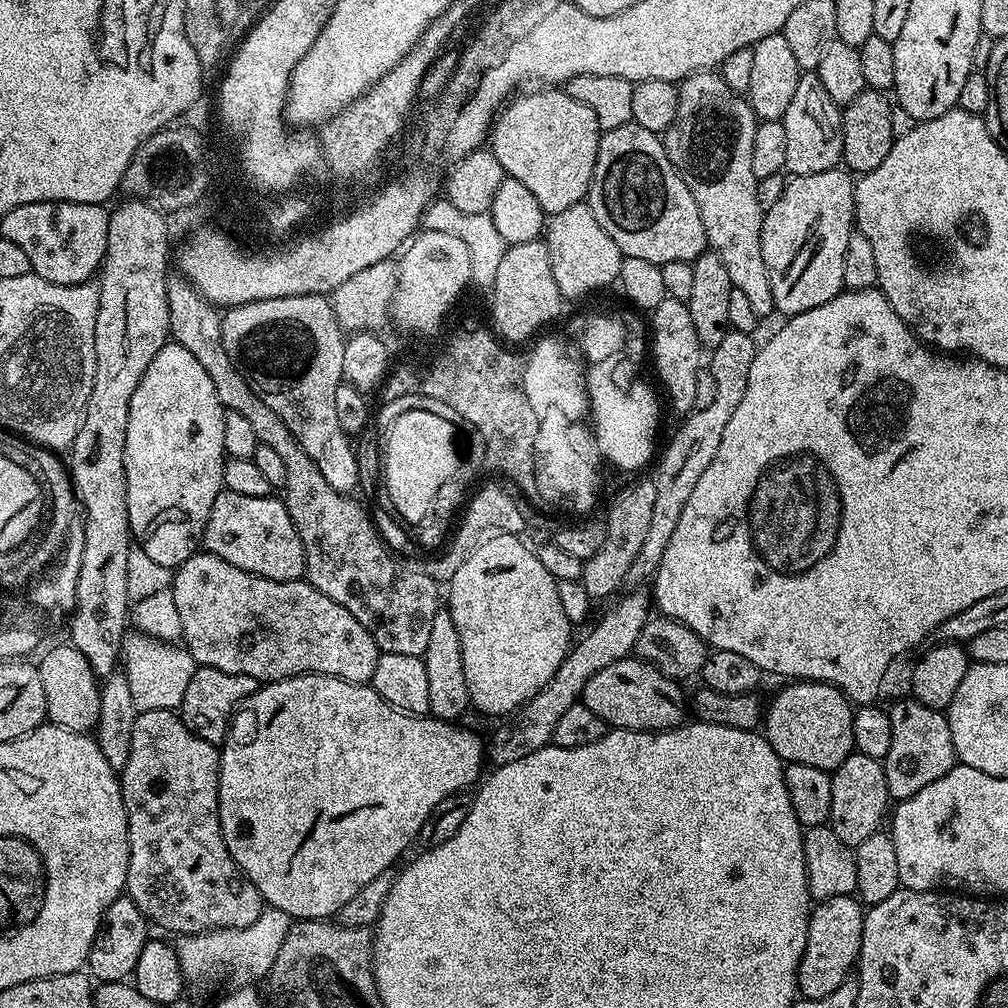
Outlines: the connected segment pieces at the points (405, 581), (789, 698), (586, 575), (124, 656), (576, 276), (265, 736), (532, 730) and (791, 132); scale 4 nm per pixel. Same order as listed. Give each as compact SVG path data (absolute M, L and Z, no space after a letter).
M179 274L169 275L166 286L166 302L168 303L168 313L170 322L168 330L171 339L177 344L186 346L190 354L202 365L202 370L206 370L206 375L210 377L210 382L214 382L214 394L218 394L220 405L227 411L242 414L254 426L254 434L258 434L261 444L270 446L286 462L286 482L282 489L282 499L286 510L290 514L290 522L294 522L294 530L298 530L298 538L302 540L302 550L304 551L304 576L307 583L313 588L317 588L326 598L338 602L374 638L374 642L379 646L381 652L390 654L414 654L423 657L427 644L430 642L430 629L434 623L434 614L442 608L442 588L437 580L422 574L419 566L411 568L408 564L403 564L398 557L392 556L390 549L384 545L384 540L380 537L380 532L376 529L374 521L368 517L368 512L359 504L352 500L351 495L334 490L326 478L322 478L322 470L302 450L302 446L290 434L286 422L250 390L250 382L242 378L242 374L234 366L230 354L226 354L226 346L222 342L222 322L221 313L217 311L212 303L203 296L199 288L196 288Z
M792 682L789 688L784 688L772 700L772 705L767 705L762 716L762 732L767 736L770 746L778 753L780 759L793 764L802 762L806 766L818 766L834 770L854 751L854 715L853 705L847 696L833 684L819 682Z
M651 478L640 480L637 484L628 484L617 494L616 501L609 506L608 516L606 515L604 520L606 542L602 542L598 554L583 561L584 573L579 578L580 583L586 586L586 594L591 596L593 601L600 602L603 596L615 597L621 591L630 566L634 566L638 549L646 539L646 533L650 531L650 517L653 511L654 482Z
M141 632L124 635L121 648L122 671L130 684L137 713L146 710L179 709L190 678L198 667L196 660L181 645L163 641Z
M586 202L570 206L570 210L555 213L546 224L546 243L550 254L550 270L558 282L561 297L588 296L607 284L615 285L620 275L620 247L598 226L598 218Z
M305 674L303 676L287 676L285 680L274 680L265 683L263 686L257 687L255 694L244 701L239 708L236 709L229 725L228 734L224 738L222 747L219 749L220 754L220 832L224 835L226 846L230 850L230 854L234 858L234 862L241 868L244 875L250 878L250 882L254 882L254 886L259 890L260 895L271 907L282 910L296 920L326 920L335 917L342 910L342 906L346 906L346 902L350 902L350 898L354 898L354 894L358 894L358 890L362 890L362 886L366 886L366 882L374 882L374 878L378 878L378 874L389 871L393 866L392 863L411 846L419 837L422 826L426 822L426 818L434 810L434 806L438 806L438 802L442 802L442 798L452 796L455 792L463 792L471 789L473 785L481 779L480 767L483 766L484 760L486 764L486 744L479 740L474 733L468 728L456 728L455 723L447 720L438 720L431 715L412 716L408 712L399 712L394 706L387 704L377 692L368 684L355 684L354 682L346 682L342 678L334 678L333 676L318 676L315 674Z
M644 586L626 592L615 601L616 609L606 613L581 638L580 644L578 640L569 647L568 656L562 666L558 666L554 678L550 678L550 682L546 682L546 686L542 686L542 690L538 690L534 698L527 700L514 718L505 719L501 723L505 724L493 734L492 744L490 740L490 760L491 763L493 760L493 765L509 764L518 758L526 758L526 754L534 754L534 750L549 747L552 744L554 726L558 726L562 714L566 714L566 710L570 710L570 706L577 704L583 697L586 682L590 682L590 678L594 678L598 670L610 666L610 662L626 660L633 655L638 634L642 634L642 626L650 619L651 612L648 611L653 611L654 601L649 589Z
M808 70L801 75L798 90L794 90L790 106L786 106L783 121L786 126L784 166L792 176L822 174L841 163L844 155L842 108L834 102L834 98L830 98L830 94L826 94L826 86L822 86L822 78L818 78L815 71Z

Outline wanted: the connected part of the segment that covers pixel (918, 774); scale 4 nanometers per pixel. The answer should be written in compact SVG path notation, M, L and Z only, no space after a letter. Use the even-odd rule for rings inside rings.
M914 698L907 699L898 701L888 712L892 737L890 750L882 761L888 795L896 802L910 799L922 790L922 786L930 786L930 782L938 782L938 778L958 763L947 715L941 709L926 706Z

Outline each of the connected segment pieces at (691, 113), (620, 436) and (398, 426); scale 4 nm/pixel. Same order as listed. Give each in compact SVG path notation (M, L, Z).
M716 70L692 72L679 81L678 91L676 117L662 134L666 154L690 194L694 194L708 248L714 250L726 266L732 287L742 290L758 318L773 315L770 274L766 274L766 262L762 262L765 209L758 202L754 170L750 170L754 130L758 123L756 115L747 99L730 90Z
M624 354L602 358L591 367L587 369L586 381L590 420L591 423L596 423L596 446L600 448L600 455L607 463L609 460L614 467L621 468L624 472L632 472L635 468L642 467L648 459L653 459L656 419L660 416L656 396L636 377L638 368Z
M419 406L396 415L382 436L382 488L401 521L424 516L424 508L432 504L432 492L452 472L453 463L452 428L444 420L436 420L436 414Z

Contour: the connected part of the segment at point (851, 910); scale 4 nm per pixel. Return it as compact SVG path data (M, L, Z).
M855 895L822 900L811 909L806 950L796 971L796 987L803 999L826 998L826 994L834 994L834 990L849 979L851 972L848 971L857 967L860 958L864 914L865 909Z

